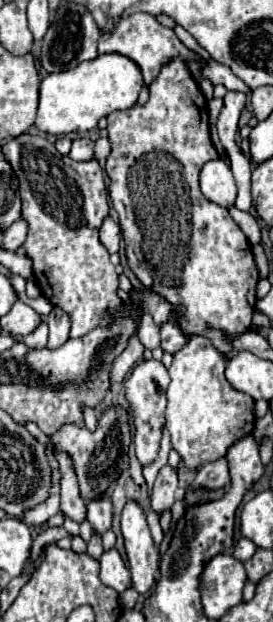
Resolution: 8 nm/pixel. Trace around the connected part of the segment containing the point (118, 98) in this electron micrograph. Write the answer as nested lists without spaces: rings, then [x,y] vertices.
[[[117,52],[99,54],[77,68],[49,74],[39,88],[39,112],[35,126],[53,136],[79,132],[85,134],[97,126],[99,118],[109,116],[115,110],[129,110],[137,104],[137,96],[145,86],[141,68],[127,56]]]

